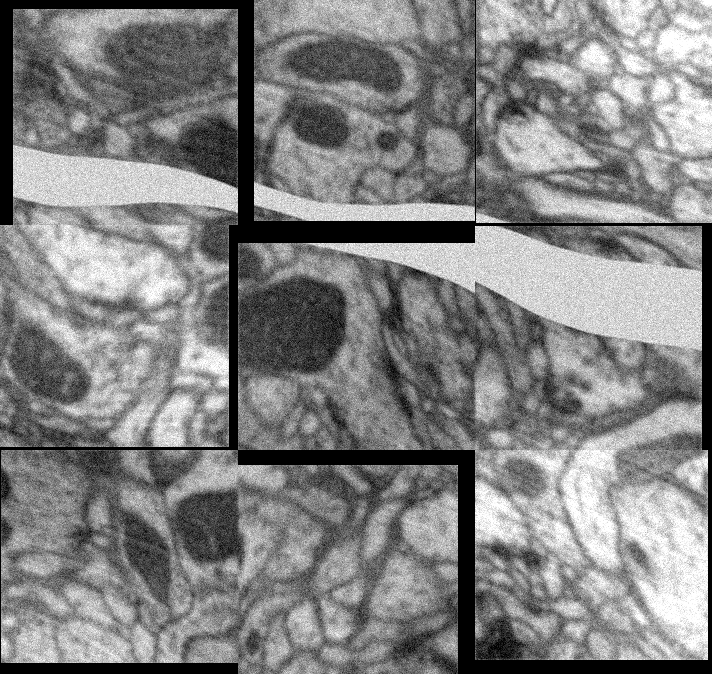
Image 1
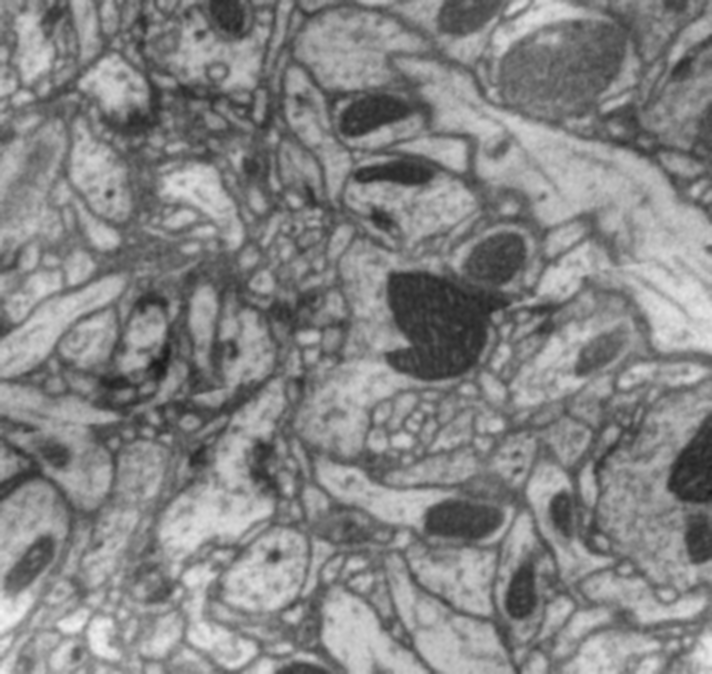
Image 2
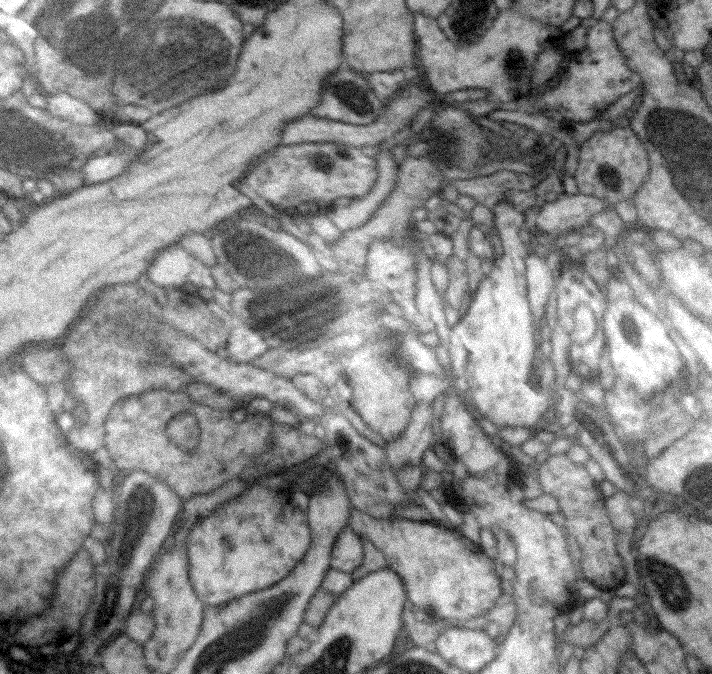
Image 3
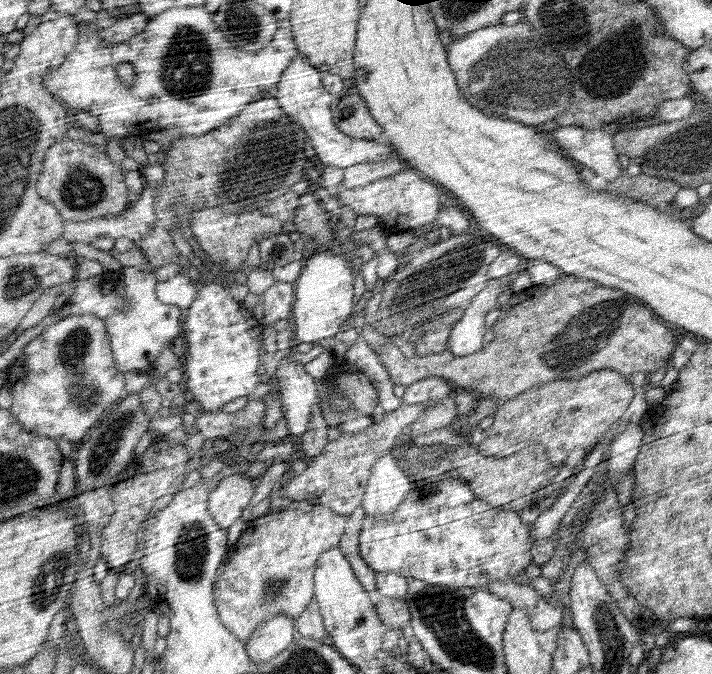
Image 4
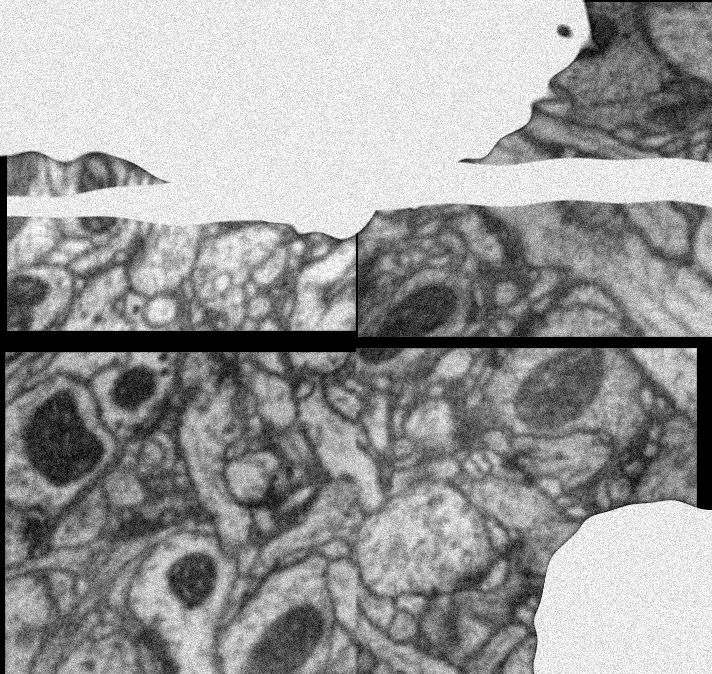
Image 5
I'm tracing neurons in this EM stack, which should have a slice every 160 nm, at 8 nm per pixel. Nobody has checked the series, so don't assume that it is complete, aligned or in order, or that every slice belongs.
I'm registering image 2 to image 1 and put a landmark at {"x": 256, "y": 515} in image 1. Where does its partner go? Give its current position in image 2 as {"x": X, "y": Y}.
{"x": 421, "y": 494}

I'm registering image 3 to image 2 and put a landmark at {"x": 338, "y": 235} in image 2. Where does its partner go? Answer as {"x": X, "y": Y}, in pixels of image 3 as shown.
{"x": 397, "y": 221}

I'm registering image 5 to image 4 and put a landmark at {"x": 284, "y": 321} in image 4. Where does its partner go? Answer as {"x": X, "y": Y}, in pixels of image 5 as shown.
{"x": 276, "y": 363}

